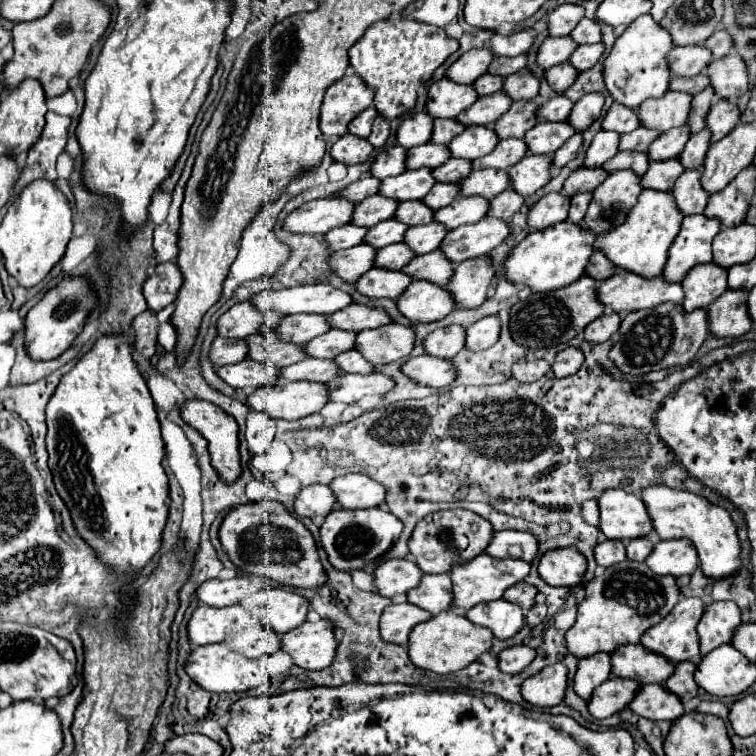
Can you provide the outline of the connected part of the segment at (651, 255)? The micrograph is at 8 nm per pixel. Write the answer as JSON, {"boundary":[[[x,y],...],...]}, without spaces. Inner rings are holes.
{"boundary":[[[644,189],[638,197],[638,207],[634,213],[630,213],[626,225],[620,225],[614,229],[614,233],[606,233],[606,237],[596,237],[596,249],[602,249],[614,265],[626,271],[638,273],[642,277],[656,277],[664,271],[668,251],[680,231],[682,219],[684,215],[678,209],[672,191]]]}

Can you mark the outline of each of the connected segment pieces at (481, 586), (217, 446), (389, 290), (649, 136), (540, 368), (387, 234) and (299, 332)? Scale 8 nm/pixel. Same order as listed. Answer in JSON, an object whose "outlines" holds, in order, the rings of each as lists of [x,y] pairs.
{"outlines":[[[[486,553],[470,559],[468,563],[452,565],[450,577],[452,577],[452,589],[454,589],[454,607],[472,609],[478,603],[500,599],[510,585],[524,581],[528,571],[530,571],[530,563],[526,563],[526,561],[520,561],[520,559],[494,559]]],[[[188,401],[182,407],[182,419],[192,425],[194,429],[198,429],[202,433],[202,437],[208,441],[208,451],[210,451],[210,459],[212,459],[212,467],[216,469],[216,473],[220,475],[220,479],[224,483],[234,483],[240,475],[242,475],[242,465],[240,465],[240,451],[238,451],[238,423],[232,415],[224,413],[220,407],[208,403],[208,401]]],[[[374,267],[374,269],[370,269],[370,273],[362,275],[356,281],[356,289],[370,299],[378,299],[378,297],[396,299],[406,291],[406,287],[412,281],[414,281],[414,277],[410,277],[404,271],[390,271],[390,269]]],[[[638,127],[636,131],[624,133],[622,141],[620,141],[620,149],[630,149],[630,151],[648,151],[648,147],[652,145],[652,141],[658,137],[660,133],[656,129],[648,129],[648,127]]],[[[522,361],[522,363],[514,363],[512,367],[512,377],[516,377],[520,383],[532,383],[538,381],[540,377],[550,373],[550,363],[546,361]]],[[[398,219],[382,221],[374,227],[370,227],[370,233],[366,235],[366,243],[374,245],[376,249],[382,249],[382,247],[392,245],[392,243],[400,243],[400,241],[404,241],[404,233],[408,231],[408,227],[410,225],[404,225]]],[[[296,313],[286,317],[278,329],[266,329],[262,327],[262,333],[280,333],[280,337],[284,341],[292,341],[292,343],[308,343],[314,337],[330,331],[330,321],[326,315],[320,313]]]]}

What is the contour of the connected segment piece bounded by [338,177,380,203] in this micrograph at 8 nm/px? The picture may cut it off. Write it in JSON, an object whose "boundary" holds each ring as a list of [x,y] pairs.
{"boundary":[[[364,177],[364,179],[360,179],[360,181],[348,185],[348,187],[346,187],[344,191],[340,191],[338,195],[340,195],[340,197],[346,197],[346,199],[350,199],[350,201],[354,201],[354,203],[358,203],[358,201],[370,197],[370,195],[376,195],[378,191],[380,191],[380,181],[378,181],[376,177]]]}

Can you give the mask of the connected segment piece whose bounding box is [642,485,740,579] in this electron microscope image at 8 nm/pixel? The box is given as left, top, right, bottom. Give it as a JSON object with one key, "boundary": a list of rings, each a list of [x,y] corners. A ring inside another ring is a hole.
{"boundary":[[[650,485],[642,489],[642,501],[648,509],[648,515],[652,519],[654,531],[660,535],[660,539],[680,539],[686,537],[694,543],[700,559],[700,567],[708,577],[726,577],[734,573],[738,567],[738,535],[736,527],[730,519],[730,515],[718,507],[712,505],[708,499],[682,491],[682,489],[672,489],[668,485]]]}

